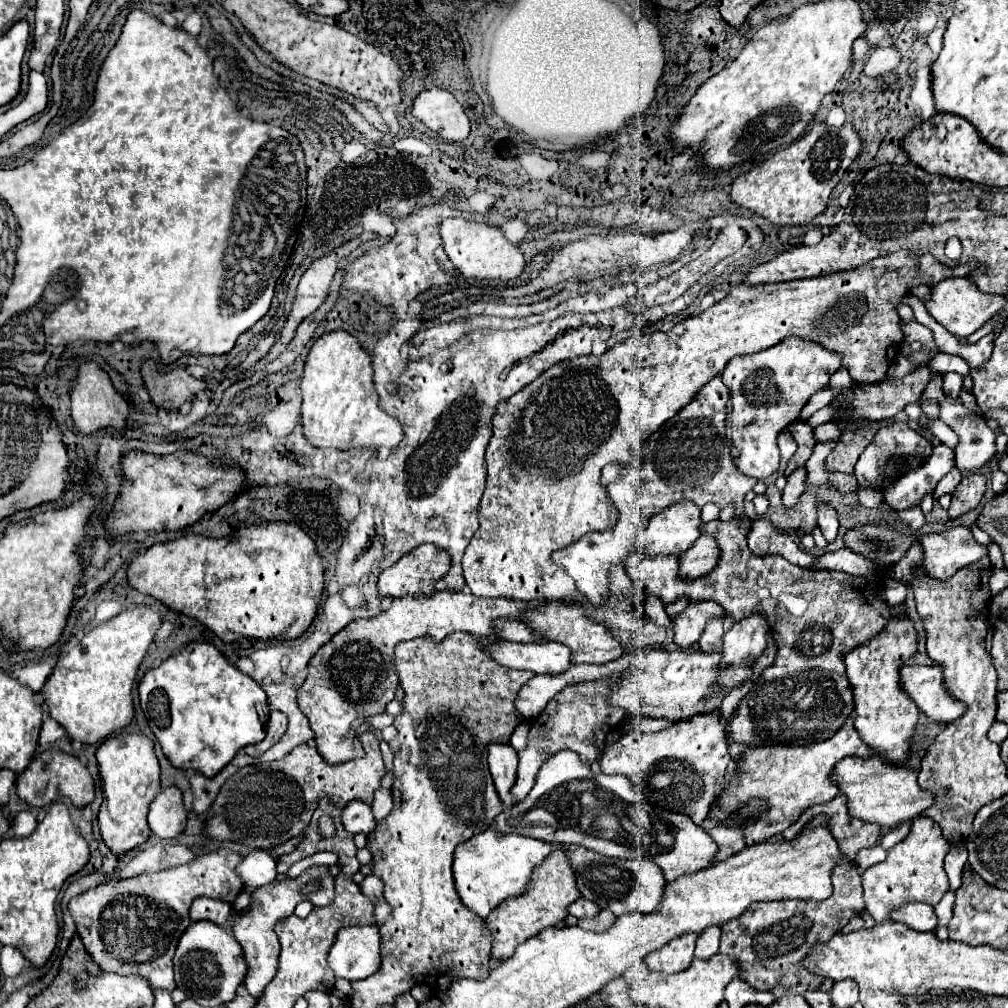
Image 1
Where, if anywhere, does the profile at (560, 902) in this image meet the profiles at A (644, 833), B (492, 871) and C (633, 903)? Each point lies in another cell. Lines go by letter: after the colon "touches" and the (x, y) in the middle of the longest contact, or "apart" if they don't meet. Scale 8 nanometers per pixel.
A: touches (562, 844)
B: touches (527, 886)
C: touches (575, 876)

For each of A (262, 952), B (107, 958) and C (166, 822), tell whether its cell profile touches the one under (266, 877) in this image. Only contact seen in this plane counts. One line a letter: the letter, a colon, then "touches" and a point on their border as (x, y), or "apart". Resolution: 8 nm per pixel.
A: touches (265, 884)
B: touches (238, 873)
C: apart

